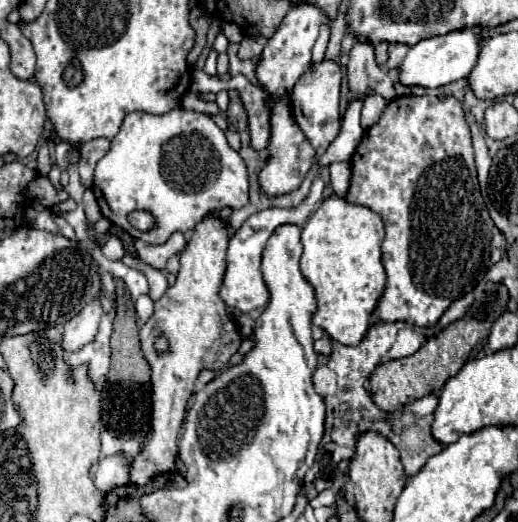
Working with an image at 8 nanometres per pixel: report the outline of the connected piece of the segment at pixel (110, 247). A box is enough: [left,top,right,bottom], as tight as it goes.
[101,237,125,261]

